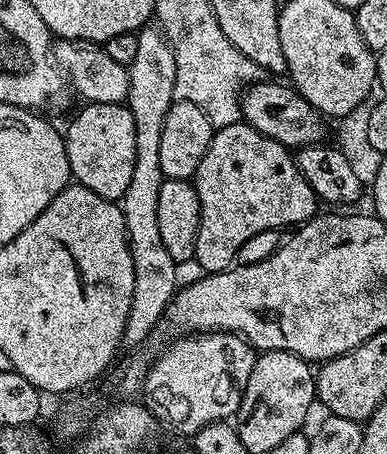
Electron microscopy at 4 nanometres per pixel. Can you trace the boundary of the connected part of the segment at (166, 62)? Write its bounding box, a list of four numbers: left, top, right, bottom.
[120,24,179,343]

